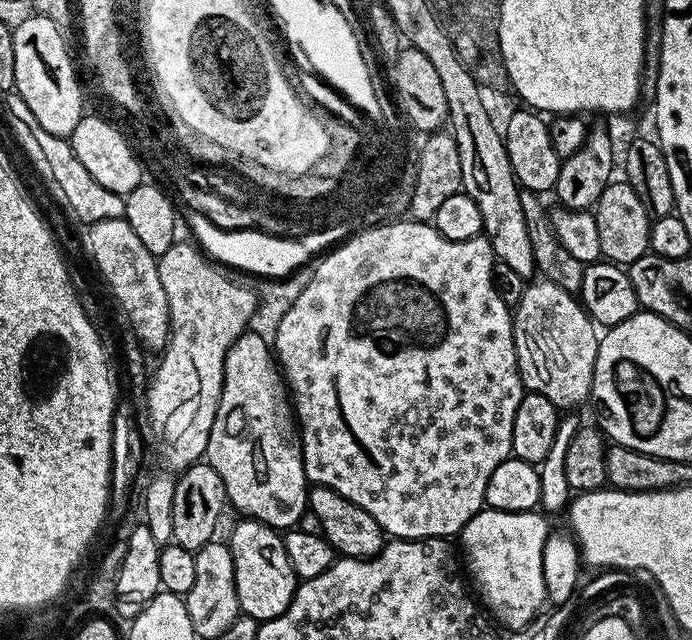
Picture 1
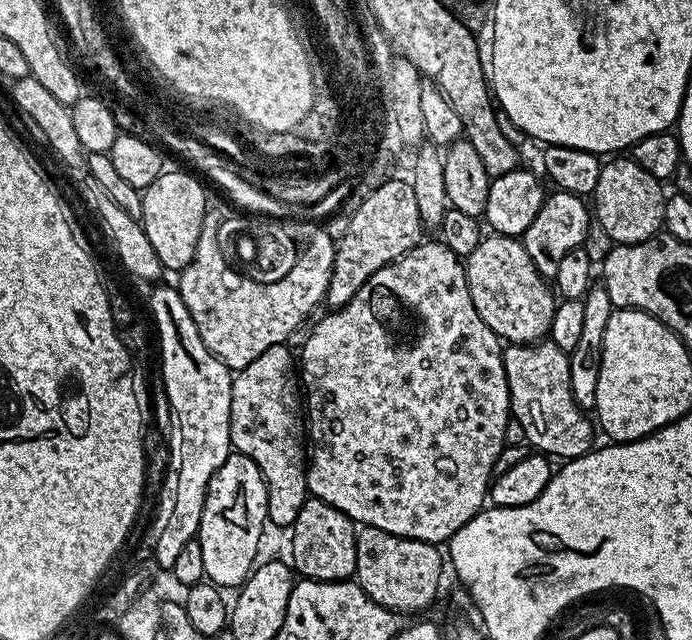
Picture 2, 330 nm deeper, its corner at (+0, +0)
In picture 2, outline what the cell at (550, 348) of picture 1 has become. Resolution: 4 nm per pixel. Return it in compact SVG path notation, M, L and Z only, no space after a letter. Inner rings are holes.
M485 235L466 257L464 273L468 279L474 310L508 344L535 344L548 336L558 296L549 281L530 262L523 243L515 236Z

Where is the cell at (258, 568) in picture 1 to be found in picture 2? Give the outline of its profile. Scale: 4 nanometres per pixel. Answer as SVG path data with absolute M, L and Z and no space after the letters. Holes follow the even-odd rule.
M233 451L222 462L208 487L198 539L202 546L205 577L221 590L239 589L258 563L260 539L268 524L268 487L250 458Z

